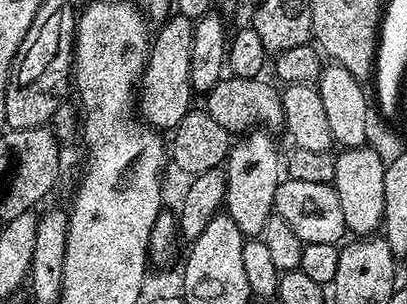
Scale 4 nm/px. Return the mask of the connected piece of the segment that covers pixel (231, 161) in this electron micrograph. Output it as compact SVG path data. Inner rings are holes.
M250 130L232 145L229 159L223 165L225 173L224 211L239 226L247 238L260 237L267 218L274 215L275 190L283 179L283 160L277 157L277 148L268 131Z

